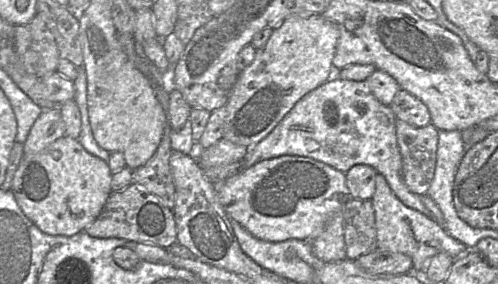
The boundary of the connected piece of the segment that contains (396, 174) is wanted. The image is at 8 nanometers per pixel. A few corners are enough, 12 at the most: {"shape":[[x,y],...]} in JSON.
{"shape":[[333,75],[301,98],[242,169],[285,155],[403,181],[390,106]]}

